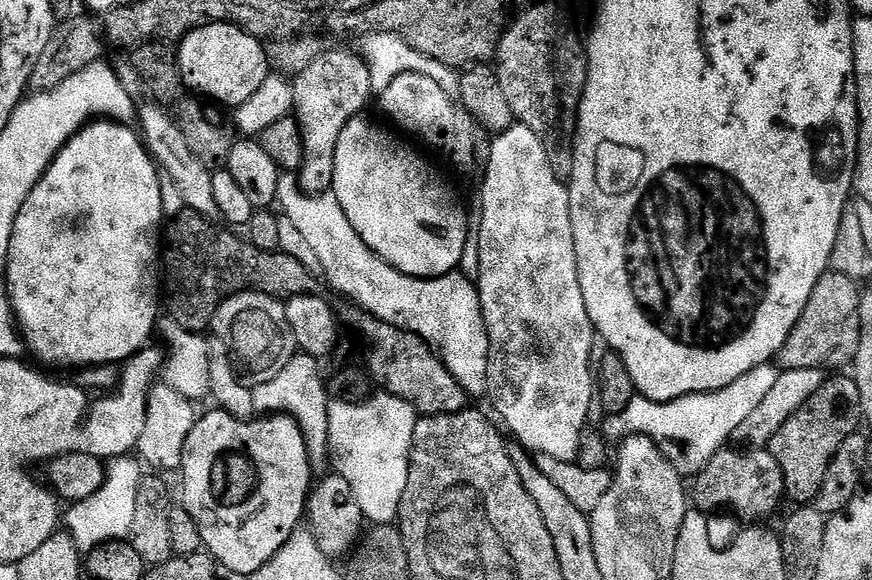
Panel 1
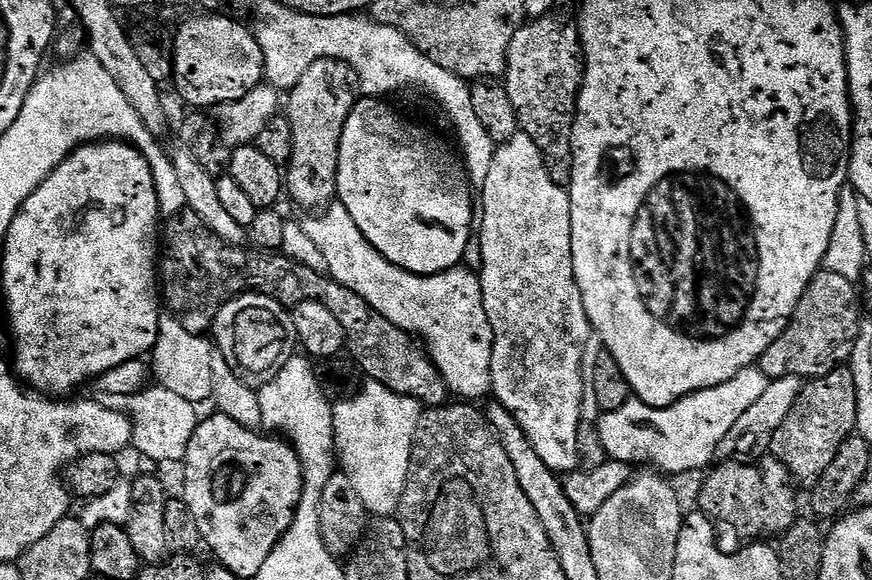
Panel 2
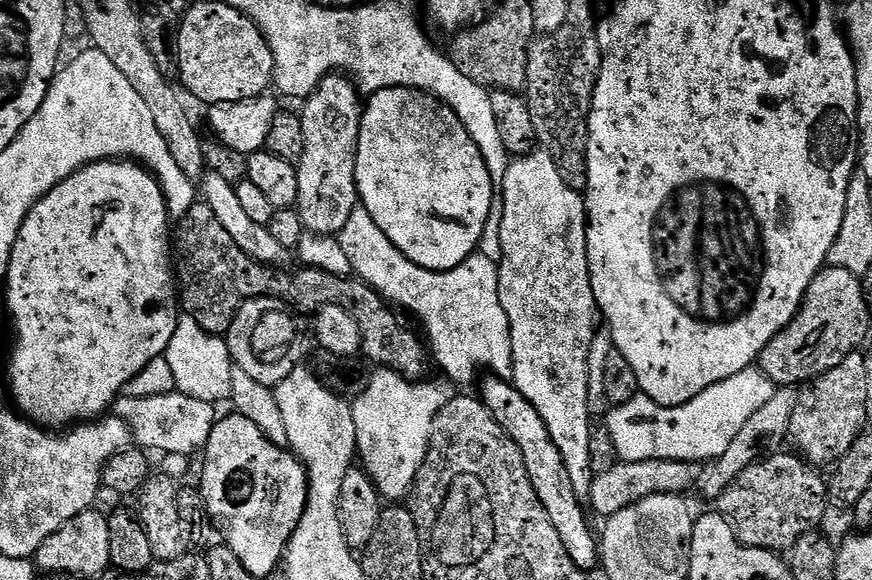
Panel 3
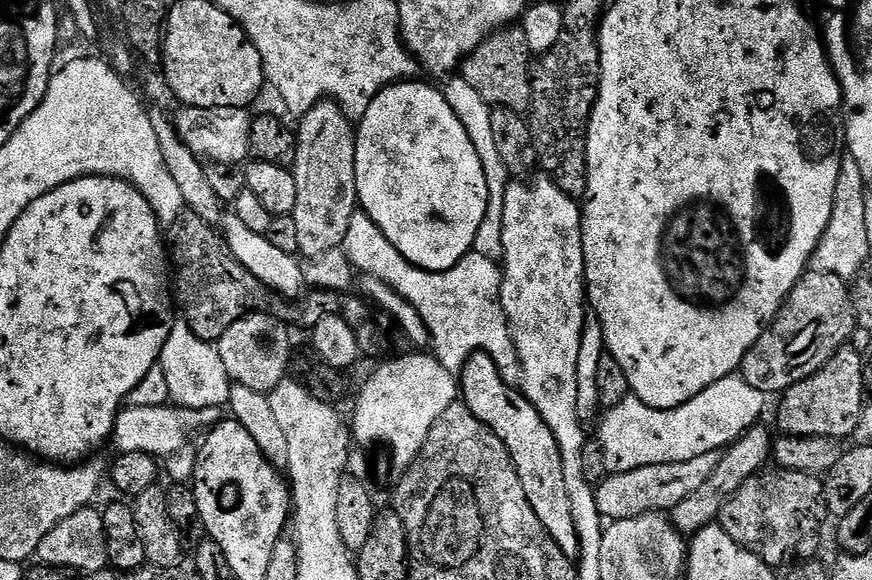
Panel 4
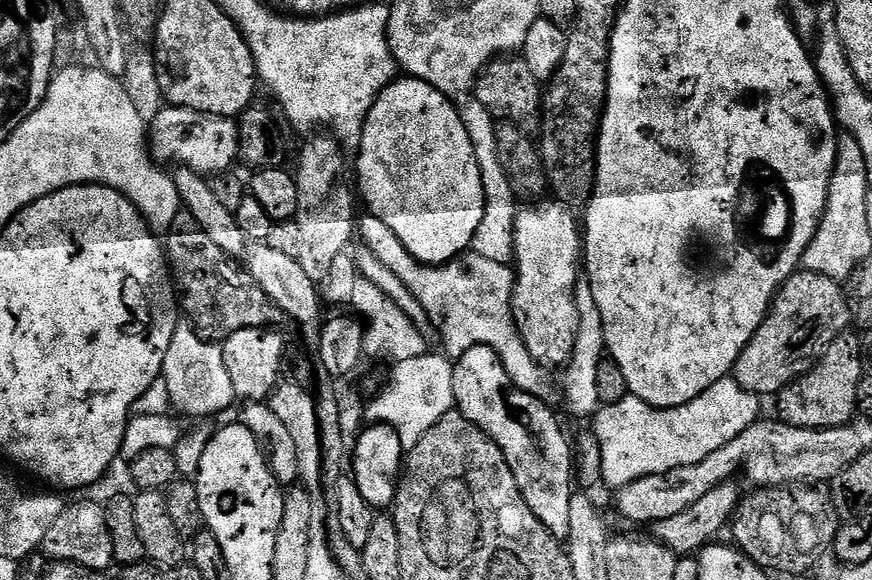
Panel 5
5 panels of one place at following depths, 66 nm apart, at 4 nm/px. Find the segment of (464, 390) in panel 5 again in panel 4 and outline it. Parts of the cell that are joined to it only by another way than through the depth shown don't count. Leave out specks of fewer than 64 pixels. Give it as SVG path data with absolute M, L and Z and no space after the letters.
M477 352L465 359L458 376L463 403L467 404L469 410L506 446L512 465L516 467L525 498L534 510L538 522L542 522L549 538L563 550L565 556L579 557L580 543L568 494L564 489L565 469L555 434L548 428L547 422L531 401L525 399L516 388L508 388L507 382L509 383L502 375L501 369L496 367L496 361L486 352Z

